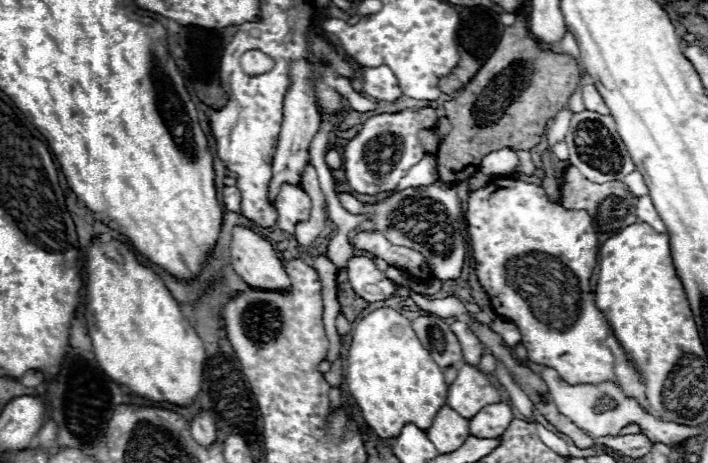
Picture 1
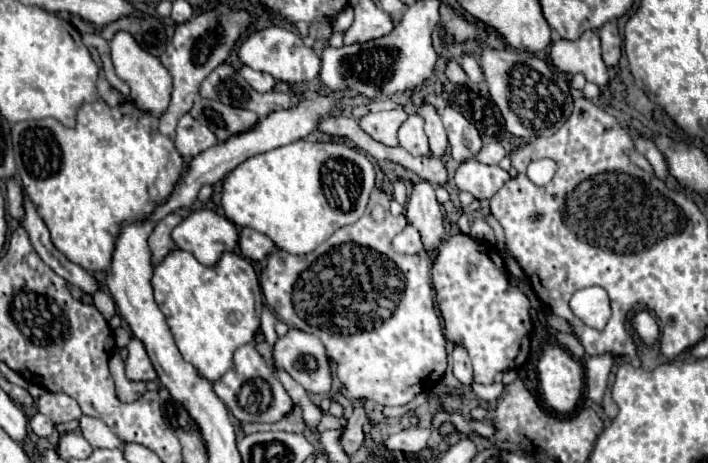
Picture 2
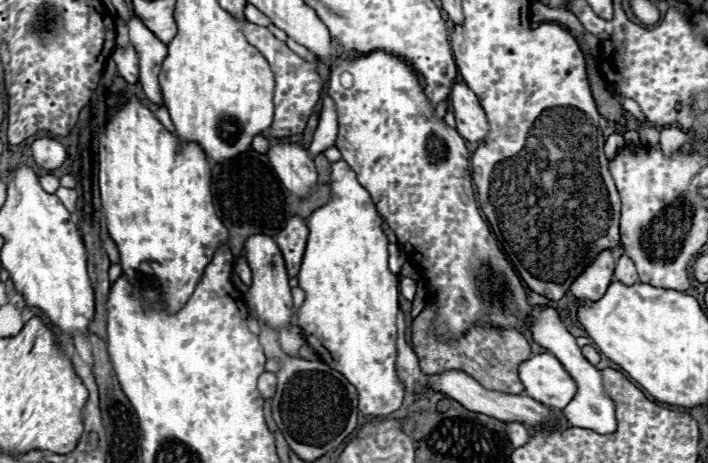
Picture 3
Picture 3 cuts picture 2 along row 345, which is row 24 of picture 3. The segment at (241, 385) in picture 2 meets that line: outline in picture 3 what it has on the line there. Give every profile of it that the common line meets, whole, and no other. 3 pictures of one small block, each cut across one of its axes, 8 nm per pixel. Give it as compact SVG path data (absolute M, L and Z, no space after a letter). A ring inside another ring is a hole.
M244 22L244 34L252 46L256 46L264 58L268 60L274 76L276 76L276 88L274 88L274 122L268 130L270 136L294 136L302 134L306 128L306 122L310 114L314 112L318 100L324 96L324 80L316 72L314 62L306 62L298 54L294 54L284 42L280 42L266 26L256 26L250 22Z

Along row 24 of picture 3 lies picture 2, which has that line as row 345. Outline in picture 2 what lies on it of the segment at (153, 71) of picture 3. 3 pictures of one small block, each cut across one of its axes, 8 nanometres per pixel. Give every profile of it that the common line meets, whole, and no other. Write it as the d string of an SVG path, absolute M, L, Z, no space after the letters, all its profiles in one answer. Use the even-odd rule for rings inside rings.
M132 338L128 344L128 360L126 360L126 374L132 380L156 380L156 370L150 362L150 356L144 344L138 338Z

